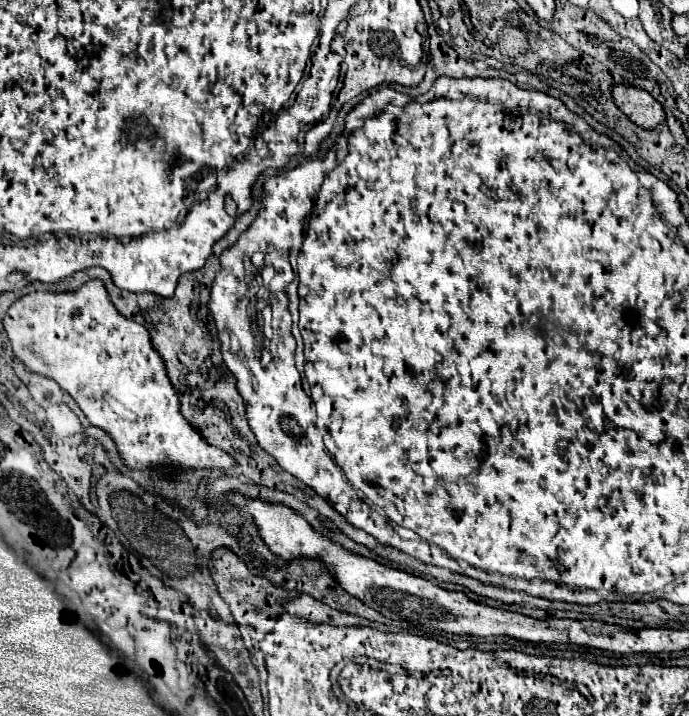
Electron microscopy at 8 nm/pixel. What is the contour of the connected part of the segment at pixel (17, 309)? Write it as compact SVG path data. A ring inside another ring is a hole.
M90 280L76 292L32 292L22 296L6 312L4 328L14 354L26 368L56 380L78 402L88 420L114 438L126 466L152 470L164 464L182 464L192 468L212 468L212 474L218 476L218 468L230 468L234 464L232 456L206 444L200 432L182 418L180 400L168 380L160 354L150 344L148 330L142 324L124 318L112 306L100 280Z

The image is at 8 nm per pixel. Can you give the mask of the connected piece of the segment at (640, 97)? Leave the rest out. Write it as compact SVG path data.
M614 84L612 86L612 98L614 104L638 126L642 128L654 128L658 122L666 122L662 104L658 104L646 90L626 86L626 84Z

